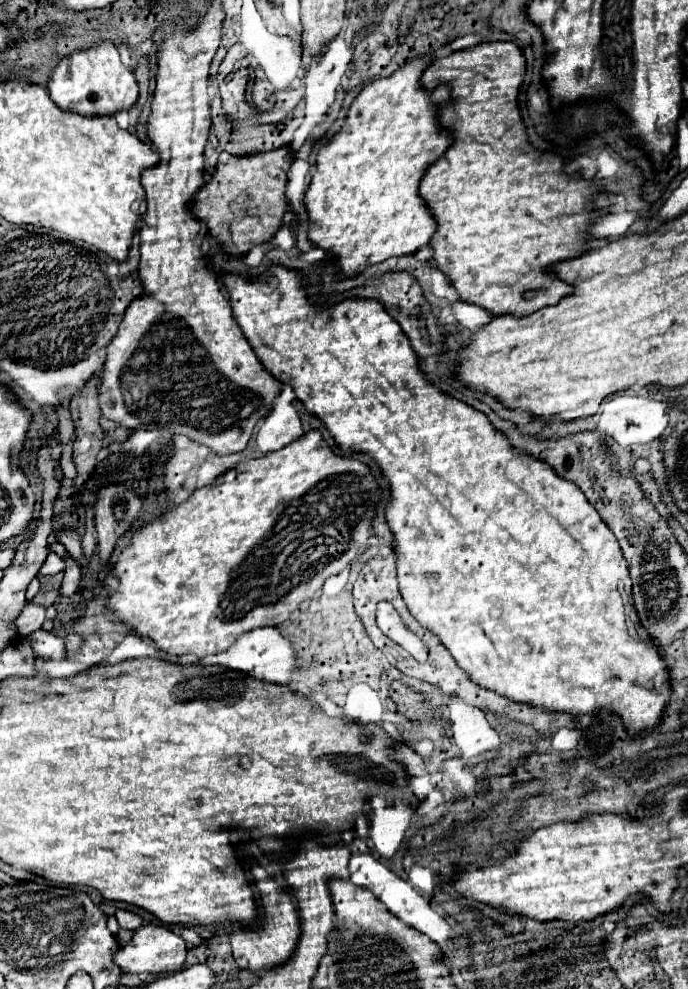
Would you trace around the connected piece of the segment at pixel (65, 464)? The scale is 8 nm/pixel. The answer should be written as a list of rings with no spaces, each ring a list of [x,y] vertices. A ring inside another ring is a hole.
[[[75,435],[71,437],[71,443],[67,447],[63,447],[63,455],[61,455],[61,469],[65,473],[65,477],[77,477],[77,467],[73,463],[73,441],[75,441]]]

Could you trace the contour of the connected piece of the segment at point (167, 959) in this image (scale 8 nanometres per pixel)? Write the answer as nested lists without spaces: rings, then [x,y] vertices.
[[[143,925],[133,933],[133,939],[119,949],[115,955],[115,965],[125,973],[175,973],[183,967],[187,957],[187,943],[161,925]]]

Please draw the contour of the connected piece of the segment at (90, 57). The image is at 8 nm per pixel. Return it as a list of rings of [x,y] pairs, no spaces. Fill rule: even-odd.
[[[111,41],[73,51],[61,59],[49,75],[47,89],[63,111],[79,115],[113,115],[121,109],[131,109],[139,95],[133,71],[121,63],[119,51]]]

